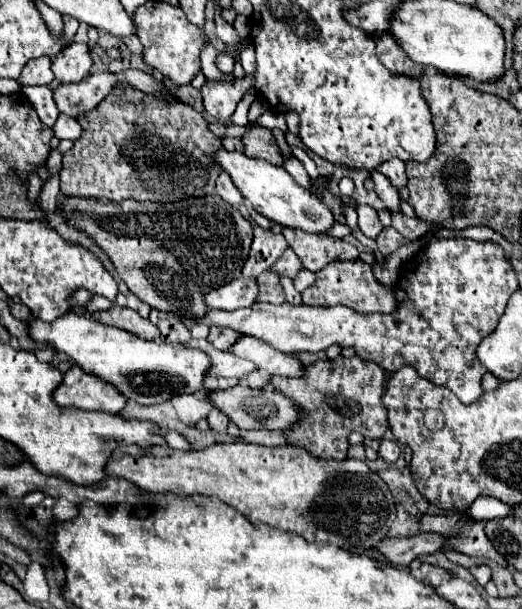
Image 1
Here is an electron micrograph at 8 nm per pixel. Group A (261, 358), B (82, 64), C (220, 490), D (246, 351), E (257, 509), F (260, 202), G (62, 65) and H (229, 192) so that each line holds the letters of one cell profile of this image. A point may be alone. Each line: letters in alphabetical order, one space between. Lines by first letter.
A D
B G
C E
F
H

